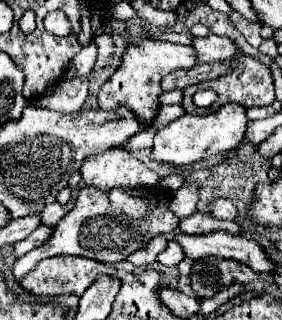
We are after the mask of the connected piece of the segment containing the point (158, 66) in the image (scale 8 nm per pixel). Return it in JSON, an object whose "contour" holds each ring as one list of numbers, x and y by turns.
{"contour":[[140,40,128,48,118,72,110,78,108,84,100,88,98,104,102,110,108,112,112,112,112,108,128,108,130,112,136,112,136,118,142,124,150,124,160,108,158,98,162,94,162,86,160,86,162,78,174,70,194,68,196,64,198,64,198,54,192,46,172,44,164,40]]}

